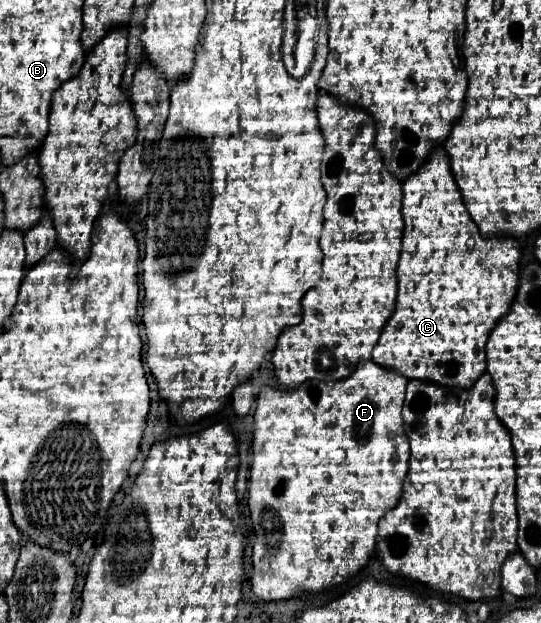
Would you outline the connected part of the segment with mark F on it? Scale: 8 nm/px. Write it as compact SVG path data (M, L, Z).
M363 362L353 376L347 380L323 384L323 382L307 382L301 384L299 390L281 390L273 386L263 386L261 394L257 398L257 410L255 410L255 426L253 426L253 462L249 468L249 512L255 532L255 544L253 544L253 574L251 574L251 590L257 598L265 602L279 602L297 598L301 594L319 594L325 590L331 590L333 586L341 586L343 582L357 576L369 562L375 540L377 540L377 524L383 518L383 514L397 506L401 498L401 486L407 476L407 460L409 460L409 444L403 430L403 418L401 408L405 400L405 386L407 378L399 376L397 372L391 372L387 368L375 366L375 362Z

